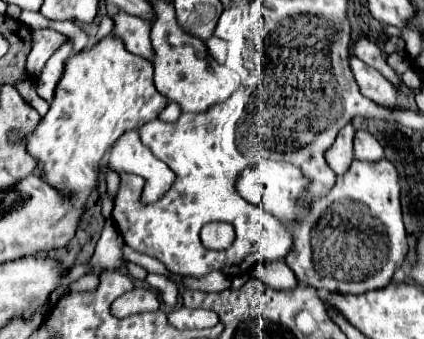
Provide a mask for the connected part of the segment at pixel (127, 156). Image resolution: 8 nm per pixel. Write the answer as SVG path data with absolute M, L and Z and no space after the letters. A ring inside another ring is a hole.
M129 131L115 143L109 153L109 169L117 173L133 173L145 179L144 203L154 203L163 197L173 181L173 171L163 161L155 159L149 147L143 147L139 133Z

